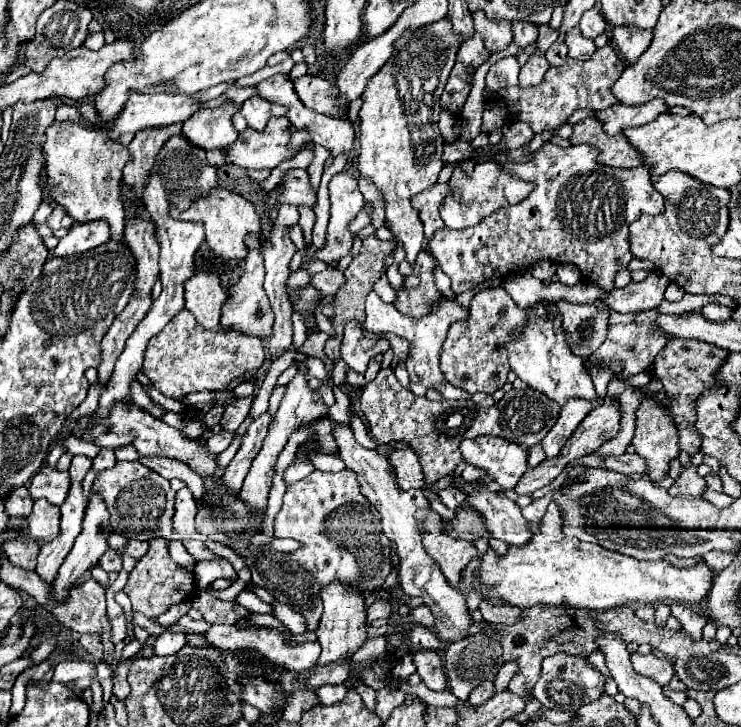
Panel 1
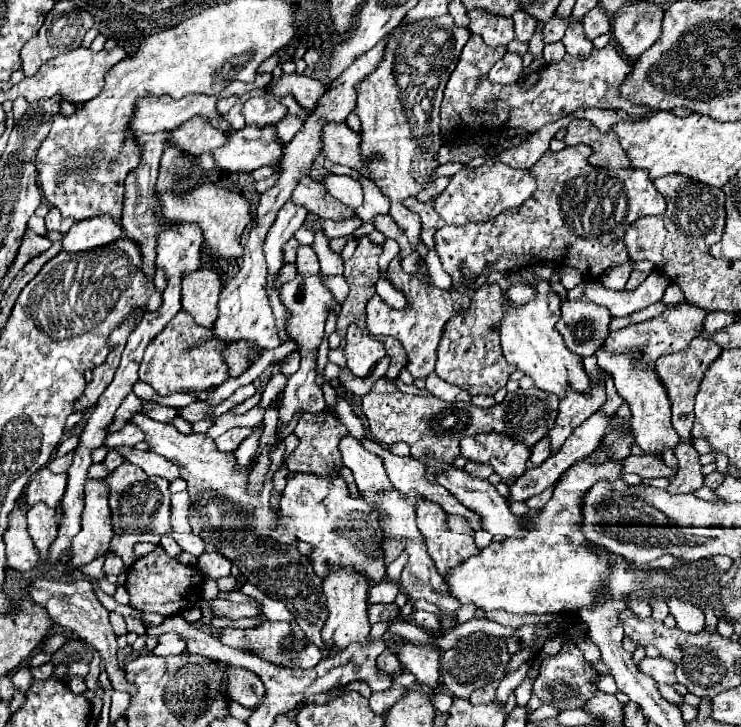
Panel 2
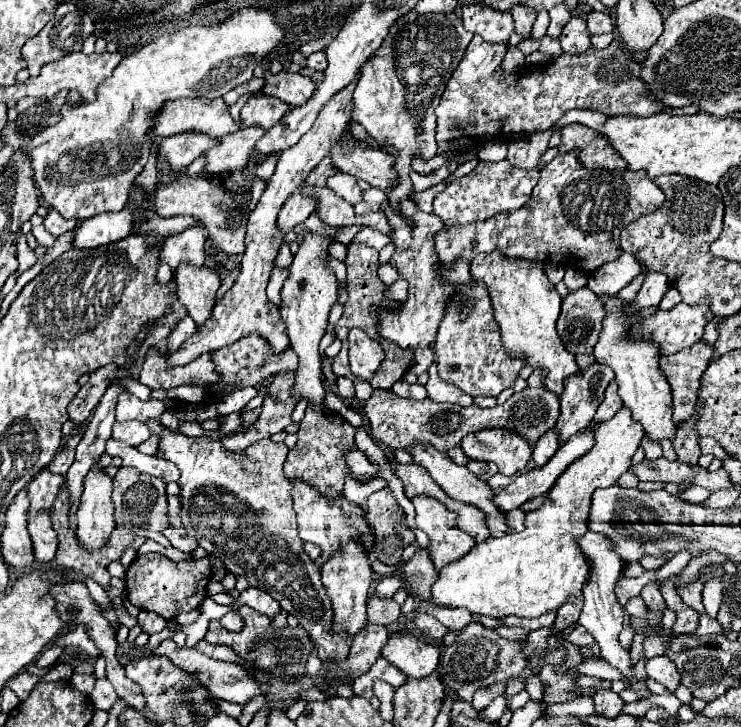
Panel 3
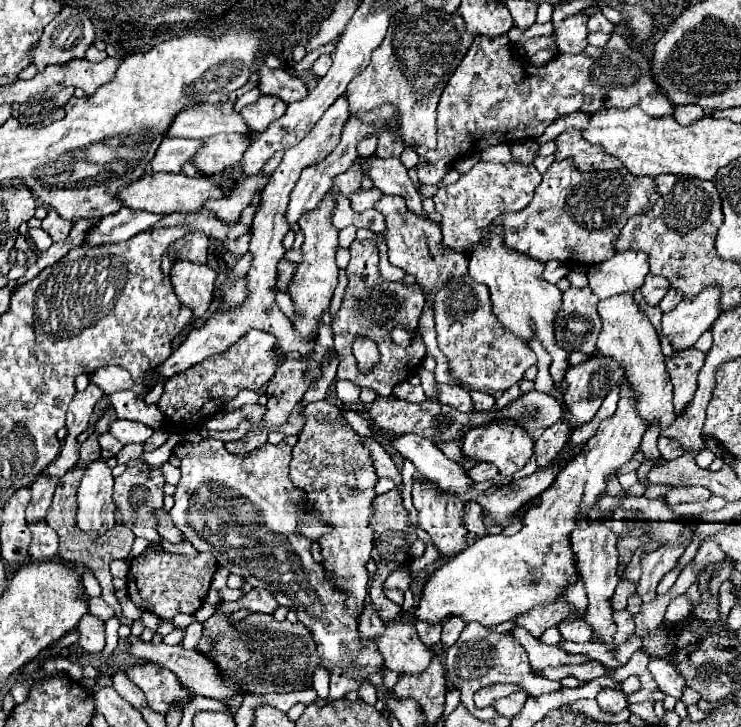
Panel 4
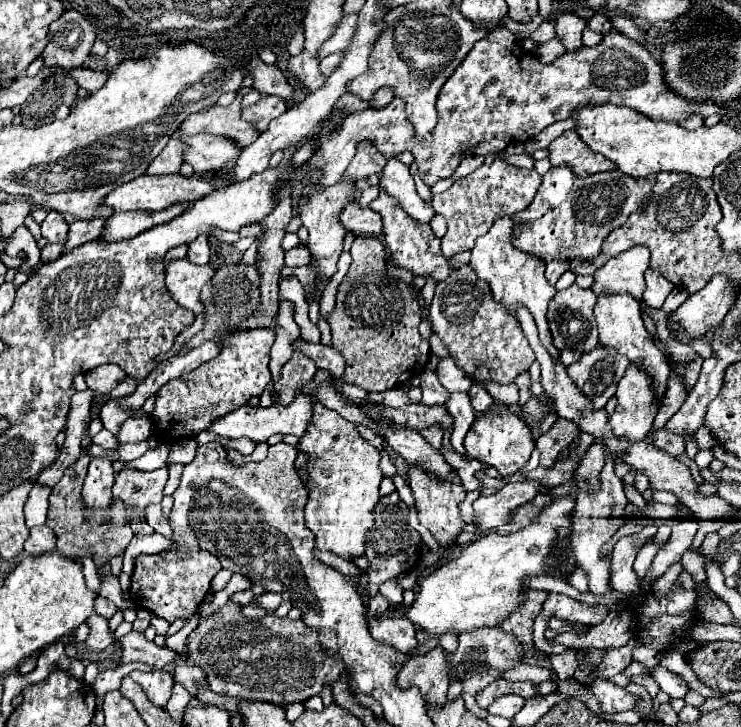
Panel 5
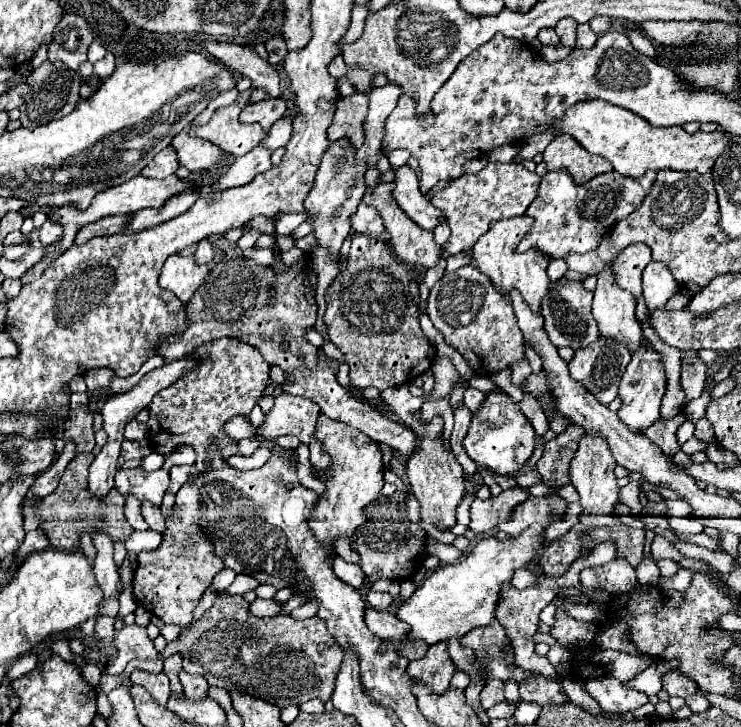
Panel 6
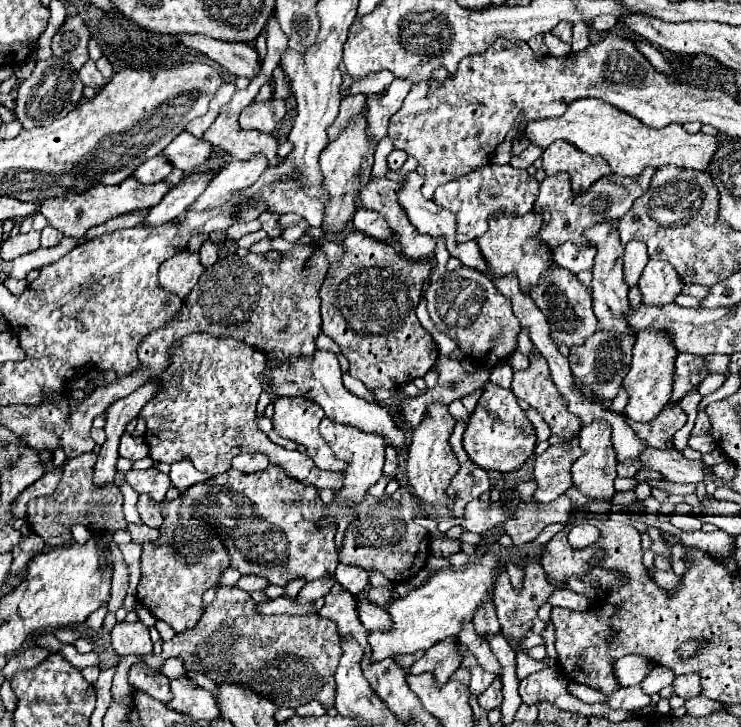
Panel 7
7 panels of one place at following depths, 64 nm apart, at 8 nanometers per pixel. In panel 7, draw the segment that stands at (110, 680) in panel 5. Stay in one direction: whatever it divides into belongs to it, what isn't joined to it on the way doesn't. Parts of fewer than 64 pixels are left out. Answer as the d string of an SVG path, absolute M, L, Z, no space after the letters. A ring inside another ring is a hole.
M222 586L218 588L214 602L206 608L196 628L176 634L170 642L164 642L162 654L158 656L150 654L142 660L142 664L148 668L154 668L154 672L160 672L162 664L168 658L180 658L186 668L204 674L216 684L228 682L228 684L240 684L244 688L252 688L254 692L272 700L276 706L296 708L308 700L318 700L324 708L328 708L328 706L334 706L334 690L336 690L334 672L340 656L342 656L340 636L332 620L326 620L318 614L262 616L256 612L256 602L250 598L248 592L242 592L234 586L232 588Z

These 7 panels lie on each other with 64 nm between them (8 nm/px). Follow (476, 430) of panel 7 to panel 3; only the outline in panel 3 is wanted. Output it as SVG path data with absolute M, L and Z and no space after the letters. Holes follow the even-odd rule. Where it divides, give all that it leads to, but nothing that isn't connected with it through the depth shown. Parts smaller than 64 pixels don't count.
M504 428L468 434L460 442L460 448L472 460L494 462L498 472L504 476L514 476L516 472L524 470L532 456L532 446L518 434Z

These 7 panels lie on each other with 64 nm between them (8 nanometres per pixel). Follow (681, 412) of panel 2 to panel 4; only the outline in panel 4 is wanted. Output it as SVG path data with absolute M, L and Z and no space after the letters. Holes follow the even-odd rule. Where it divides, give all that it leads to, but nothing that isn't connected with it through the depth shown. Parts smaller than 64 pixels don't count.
M686 348L670 358L666 358L666 368L670 374L670 380L674 384L674 412L680 416L684 412L684 406L692 402L692 396L696 392L696 376L700 368L704 366L706 352L698 348Z

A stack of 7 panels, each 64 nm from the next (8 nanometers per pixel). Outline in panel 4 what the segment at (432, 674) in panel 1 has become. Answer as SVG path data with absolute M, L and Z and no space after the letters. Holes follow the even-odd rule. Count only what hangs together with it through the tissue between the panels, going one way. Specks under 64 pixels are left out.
M386 624L386 632L376 638L384 664L400 674L420 674L434 658L434 650L422 644L412 624Z

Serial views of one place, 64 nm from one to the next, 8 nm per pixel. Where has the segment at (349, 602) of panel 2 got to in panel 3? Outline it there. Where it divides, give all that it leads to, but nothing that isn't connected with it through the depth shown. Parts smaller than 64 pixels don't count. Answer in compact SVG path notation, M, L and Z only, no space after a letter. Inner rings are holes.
M358 542L344 544L344 554L334 556L328 564L324 564L322 584L326 588L326 594L328 594L328 598L332 602L332 610L334 610L332 632L346 634L346 636L354 638L356 632L362 632L368 624L366 602L368 602L368 590L372 584L372 568L364 554L364 548L360 548Z

